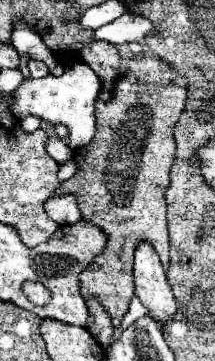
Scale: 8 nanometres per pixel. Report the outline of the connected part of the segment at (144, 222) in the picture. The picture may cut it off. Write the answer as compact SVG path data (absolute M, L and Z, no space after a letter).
M138 55L132 57L126 71L120 75L112 89L112 97L108 101L98 99L96 103L96 135L92 143L80 147L74 151L74 163L78 165L74 177L60 183L60 187L54 191L54 195L74 195L78 201L78 207L82 211L82 219L86 223L96 225L102 229L108 239L104 251L94 257L92 265L84 273L80 273L80 285L82 285L82 297L90 299L90 295L96 295L100 303L106 307L106 311L112 317L112 325L120 327L130 299L134 295L134 279L132 279L132 251L138 239L148 239L156 253L160 255L160 261L164 269L168 269L168 229L166 229L166 189L170 185L170 165L174 161L174 125L184 109L186 103L186 91L188 83L184 75L174 71L164 59L160 57L146 57Z

